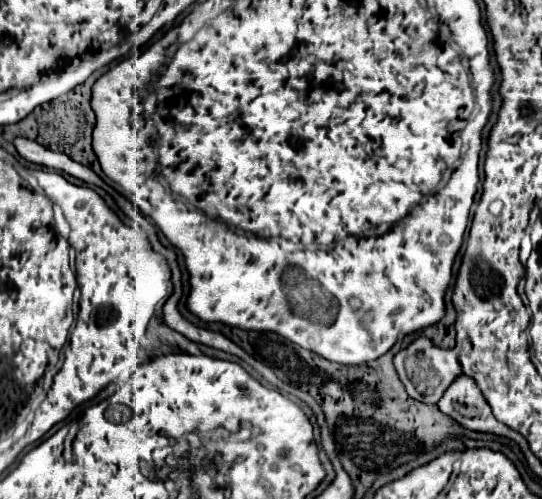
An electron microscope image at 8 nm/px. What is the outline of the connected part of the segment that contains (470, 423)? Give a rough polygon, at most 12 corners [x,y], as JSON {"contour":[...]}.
{"contour":[[468,376],[444,392],[438,408],[468,430],[504,436],[520,434],[492,416]]}

